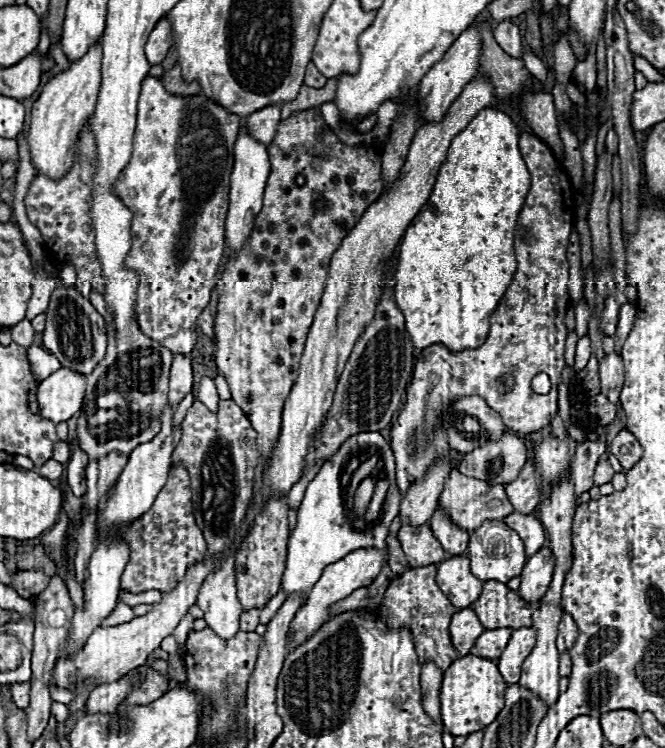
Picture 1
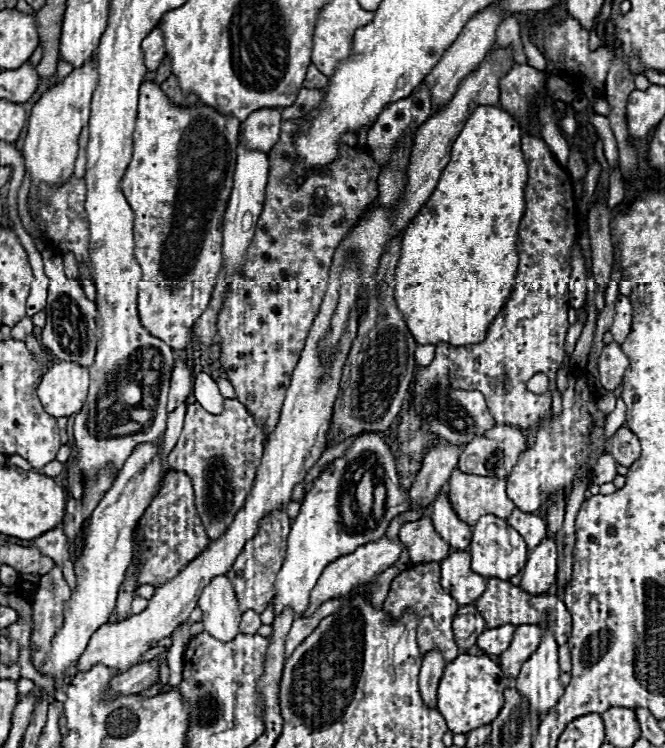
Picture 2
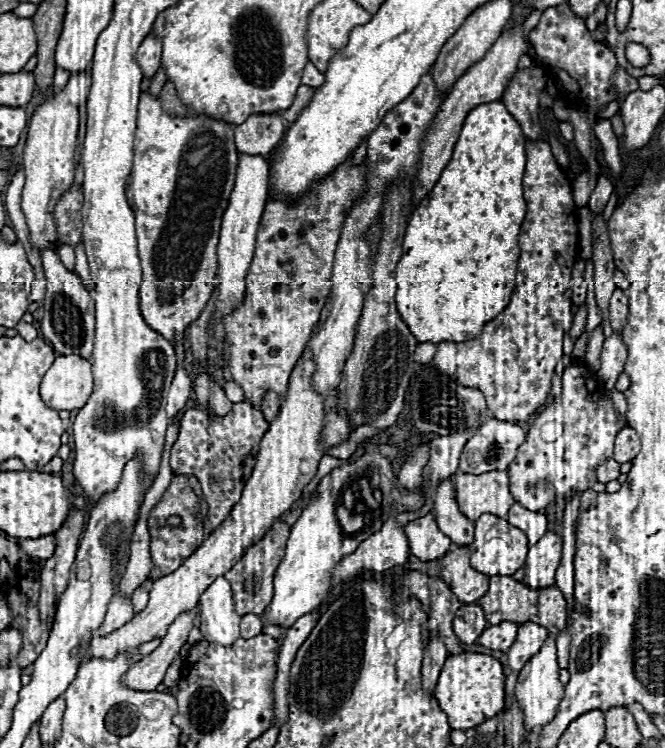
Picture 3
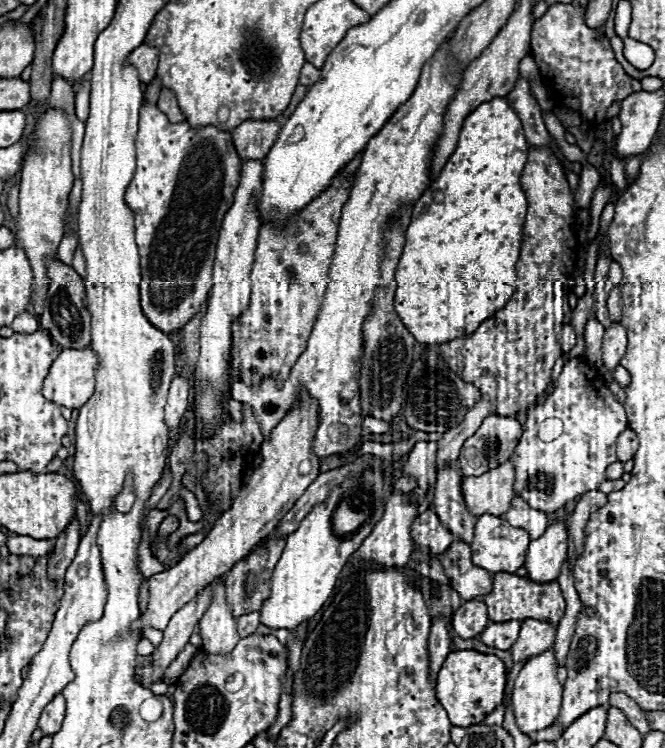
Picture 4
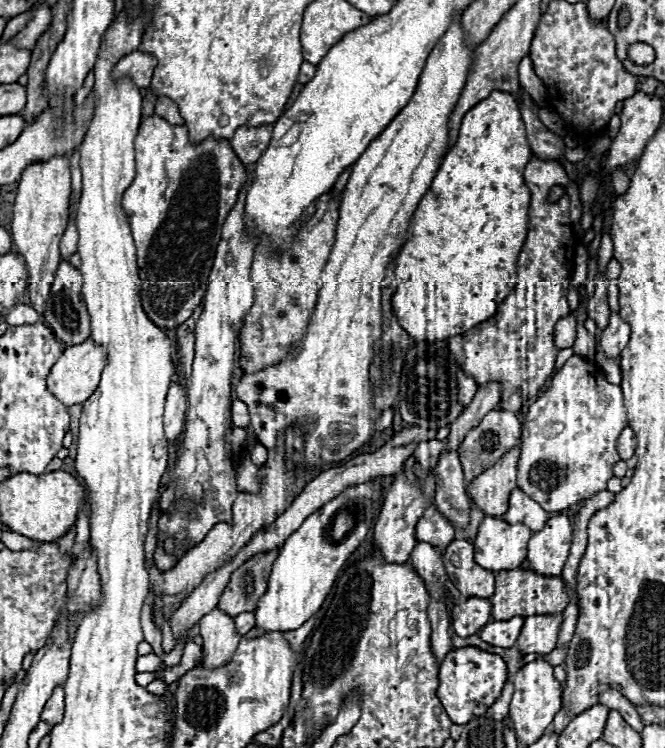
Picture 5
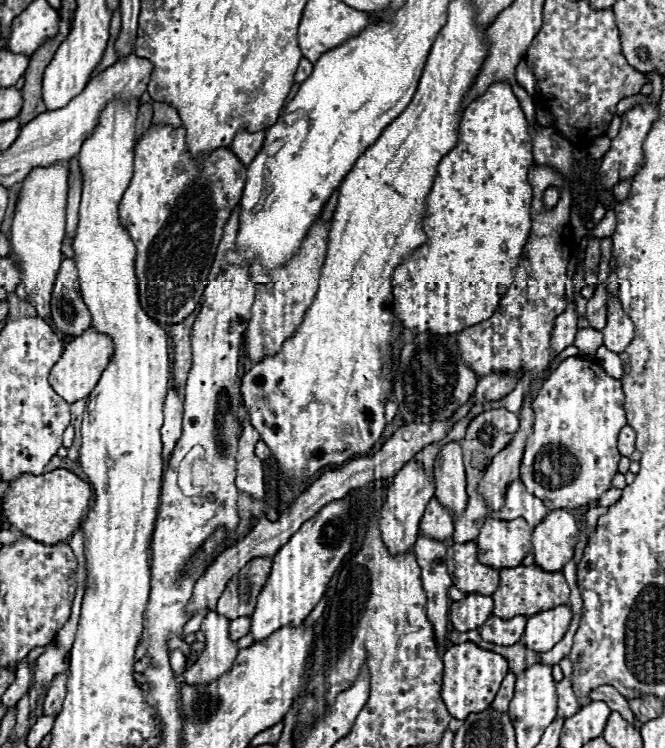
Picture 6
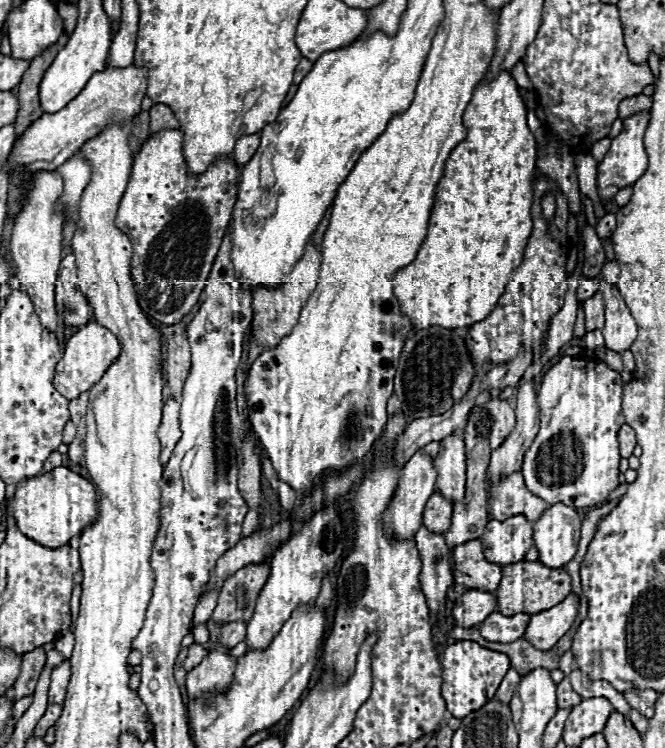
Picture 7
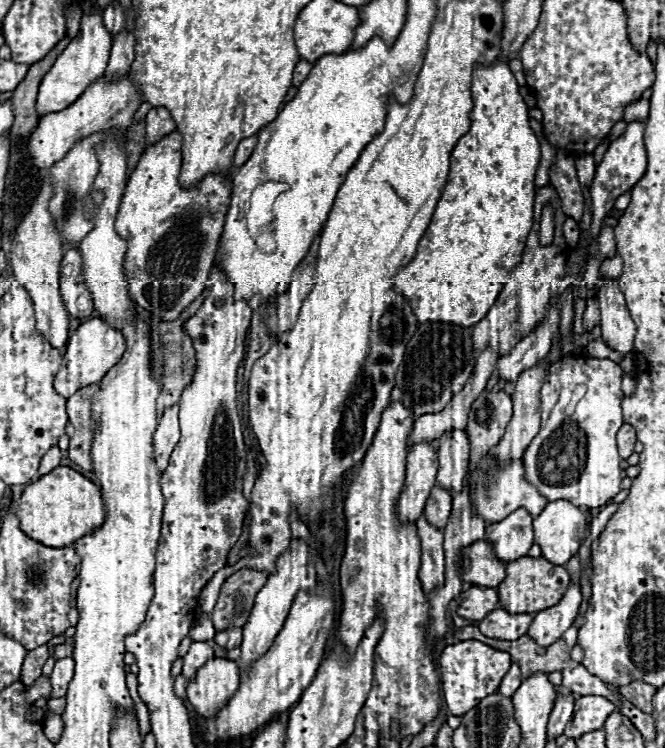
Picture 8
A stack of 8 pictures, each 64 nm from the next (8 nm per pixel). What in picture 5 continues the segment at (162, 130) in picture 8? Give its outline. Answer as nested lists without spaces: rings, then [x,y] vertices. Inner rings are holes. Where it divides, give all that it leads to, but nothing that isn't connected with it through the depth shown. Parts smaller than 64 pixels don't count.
[[[160,96],[156,100],[156,116],[162,116],[164,120],[168,120],[174,126],[182,126],[184,124],[184,120],[182,120],[182,116],[178,112],[178,106],[172,100],[168,100],[166,96]]]

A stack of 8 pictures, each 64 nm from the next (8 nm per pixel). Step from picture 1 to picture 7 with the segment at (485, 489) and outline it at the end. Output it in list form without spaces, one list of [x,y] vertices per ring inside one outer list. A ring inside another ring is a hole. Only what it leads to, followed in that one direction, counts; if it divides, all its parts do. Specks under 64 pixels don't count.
[[[520,380],[516,386],[516,426],[506,436],[506,440],[492,452],[488,478],[498,480],[500,476],[508,476],[522,468],[524,452],[530,448],[532,440],[538,434],[538,402],[536,402],[536,380]]]

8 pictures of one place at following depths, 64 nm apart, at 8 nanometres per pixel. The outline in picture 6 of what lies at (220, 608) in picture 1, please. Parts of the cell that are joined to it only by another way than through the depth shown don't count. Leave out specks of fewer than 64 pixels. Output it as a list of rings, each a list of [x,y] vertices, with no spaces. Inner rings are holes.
[[[216,612],[204,618],[200,630],[206,636],[206,650],[200,654],[196,664],[184,672],[186,684],[206,686],[232,670],[238,648],[236,642],[228,638],[228,622],[228,618],[218,616]]]

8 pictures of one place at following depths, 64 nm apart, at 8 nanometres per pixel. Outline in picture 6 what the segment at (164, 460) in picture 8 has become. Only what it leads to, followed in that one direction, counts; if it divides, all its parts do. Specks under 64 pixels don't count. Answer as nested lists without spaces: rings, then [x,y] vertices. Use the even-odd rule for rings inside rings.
[[[168,390],[166,402],[164,402],[164,426],[160,430],[162,436],[162,456],[164,460],[168,460],[168,456],[172,454],[176,442],[180,440],[182,434],[182,400],[178,396],[176,390]]]

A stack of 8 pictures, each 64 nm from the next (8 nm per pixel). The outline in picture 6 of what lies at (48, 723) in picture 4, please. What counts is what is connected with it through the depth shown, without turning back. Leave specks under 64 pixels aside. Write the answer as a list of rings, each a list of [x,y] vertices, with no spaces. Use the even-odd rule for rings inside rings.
[[[66,672],[56,674],[44,698],[44,714],[58,714],[62,710],[62,700],[66,696]]]

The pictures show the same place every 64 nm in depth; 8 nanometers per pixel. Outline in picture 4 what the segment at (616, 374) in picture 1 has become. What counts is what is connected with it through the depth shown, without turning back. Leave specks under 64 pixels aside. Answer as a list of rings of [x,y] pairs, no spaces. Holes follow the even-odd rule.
[[[612,322],[612,326],[604,332],[604,374],[612,374],[614,368],[620,364],[620,358],[626,352],[626,328],[618,322]]]

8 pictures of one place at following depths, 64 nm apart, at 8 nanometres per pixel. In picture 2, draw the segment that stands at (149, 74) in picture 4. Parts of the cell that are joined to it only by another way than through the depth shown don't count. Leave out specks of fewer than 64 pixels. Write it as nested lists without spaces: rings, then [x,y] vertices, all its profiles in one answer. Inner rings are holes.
[[[154,28],[142,42],[142,54],[144,54],[144,64],[146,70],[152,72],[160,66],[162,58],[164,58],[164,36],[158,28]]]

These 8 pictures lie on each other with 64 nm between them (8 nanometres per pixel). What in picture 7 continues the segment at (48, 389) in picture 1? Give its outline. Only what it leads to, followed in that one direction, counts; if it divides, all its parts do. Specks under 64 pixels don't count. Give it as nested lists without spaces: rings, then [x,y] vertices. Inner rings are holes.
[[[88,322],[86,326],[82,326],[80,330],[76,330],[64,348],[64,356],[56,366],[56,374],[54,374],[54,388],[68,400],[80,396],[82,392],[90,390],[108,370],[108,366],[120,356],[122,346],[118,342],[118,338],[106,330],[104,326],[100,326],[98,322]]]

